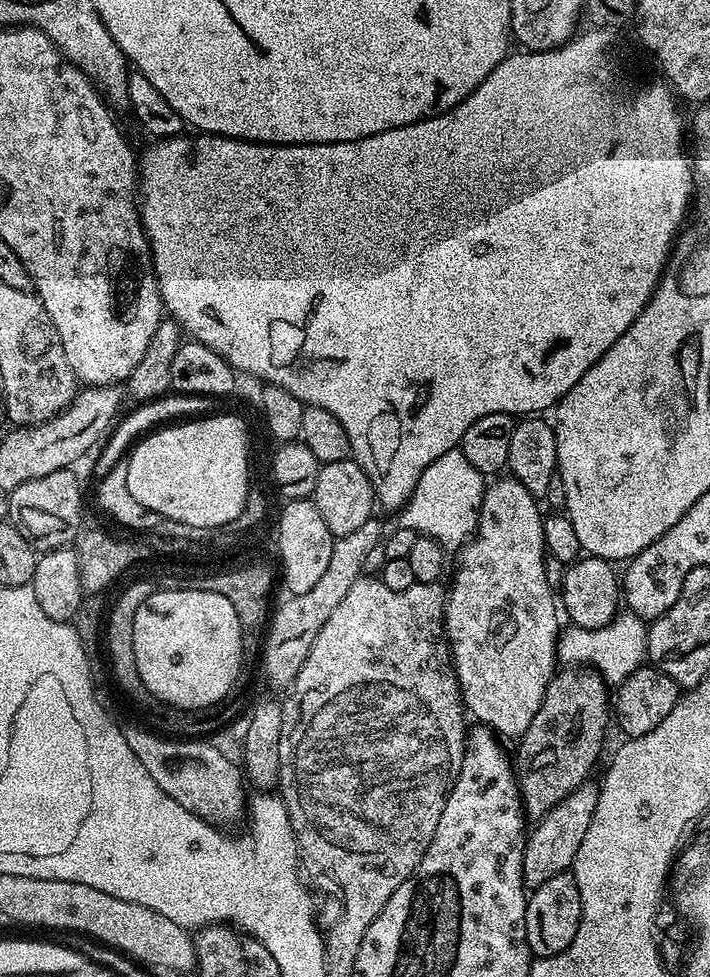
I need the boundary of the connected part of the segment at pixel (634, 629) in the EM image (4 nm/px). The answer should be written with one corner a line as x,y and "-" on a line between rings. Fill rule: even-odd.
629,610
621,611
601,629
565,627
556,641
556,654
561,665
591,666
609,686
620,685
634,669
641,667
645,663
647,650
648,629
645,621

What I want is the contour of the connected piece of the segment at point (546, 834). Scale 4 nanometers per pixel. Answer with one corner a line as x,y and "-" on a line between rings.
592,782
578,786
556,808
539,817
535,821
536,829
527,833
524,841
524,857
522,858
522,878
525,889
531,890
542,886
554,874
562,874
571,869
574,858
578,854
578,846
582,846
582,838
586,838
586,830
590,830
590,818
594,818
594,810
600,797
599,787

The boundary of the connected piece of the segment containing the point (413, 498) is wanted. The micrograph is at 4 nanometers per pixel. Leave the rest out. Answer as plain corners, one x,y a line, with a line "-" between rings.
459,447
452,448
446,454
442,454
442,458
438,458
438,462
430,462
430,466
423,468
415,477
412,493
408,501
404,503
404,507
398,512
399,527
409,528
414,530
417,536
425,536
438,542
444,547
445,553
455,553
476,534
485,489
485,477
481,476
478,470
474,470
474,466
470,466
470,462
466,462
466,454
461,452

